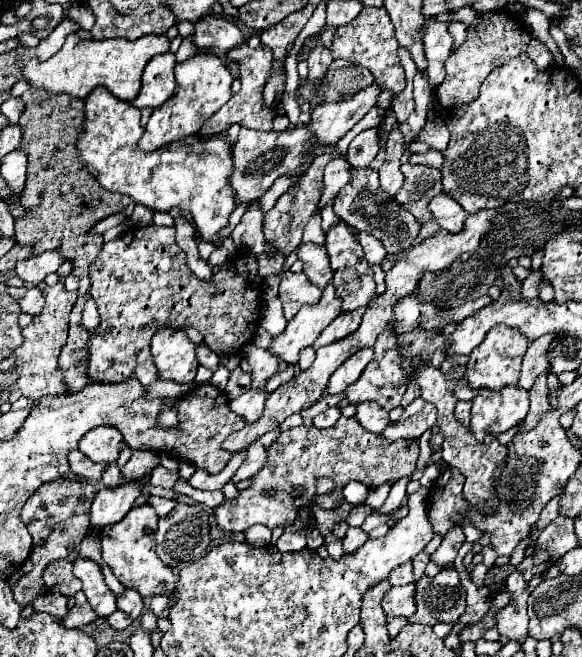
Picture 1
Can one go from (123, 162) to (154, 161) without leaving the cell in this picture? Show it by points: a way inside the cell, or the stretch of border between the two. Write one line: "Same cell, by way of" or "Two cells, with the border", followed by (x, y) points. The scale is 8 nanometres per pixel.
Same cell, by way of (139, 162)

